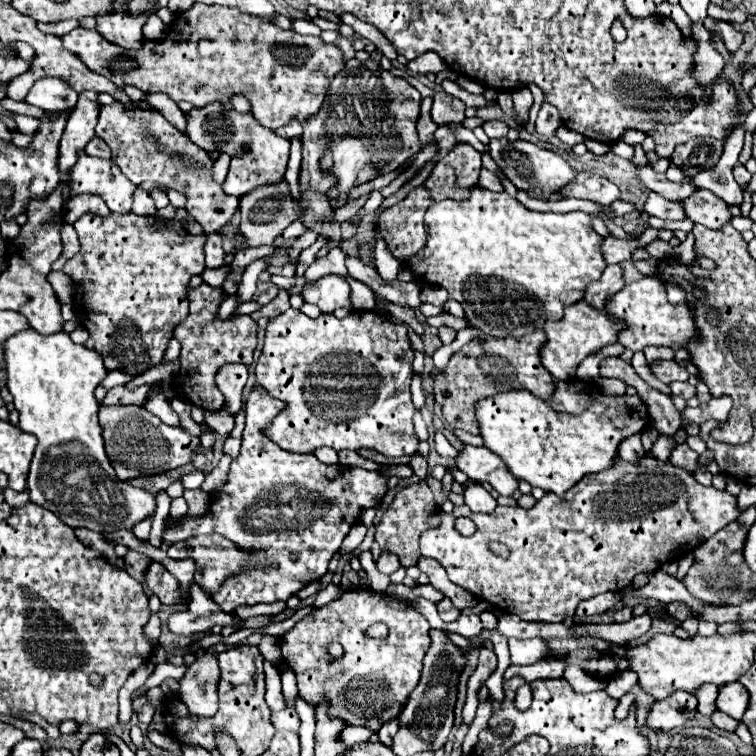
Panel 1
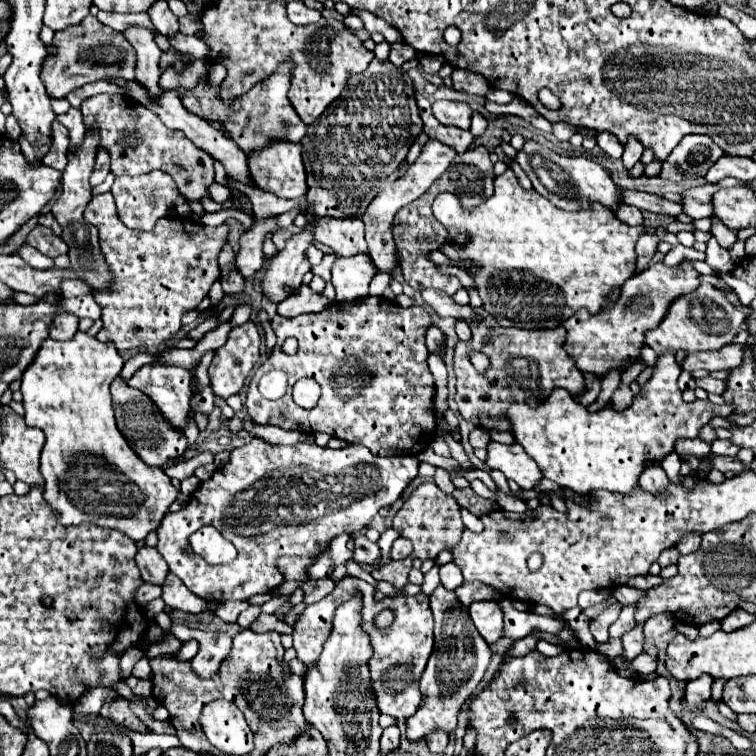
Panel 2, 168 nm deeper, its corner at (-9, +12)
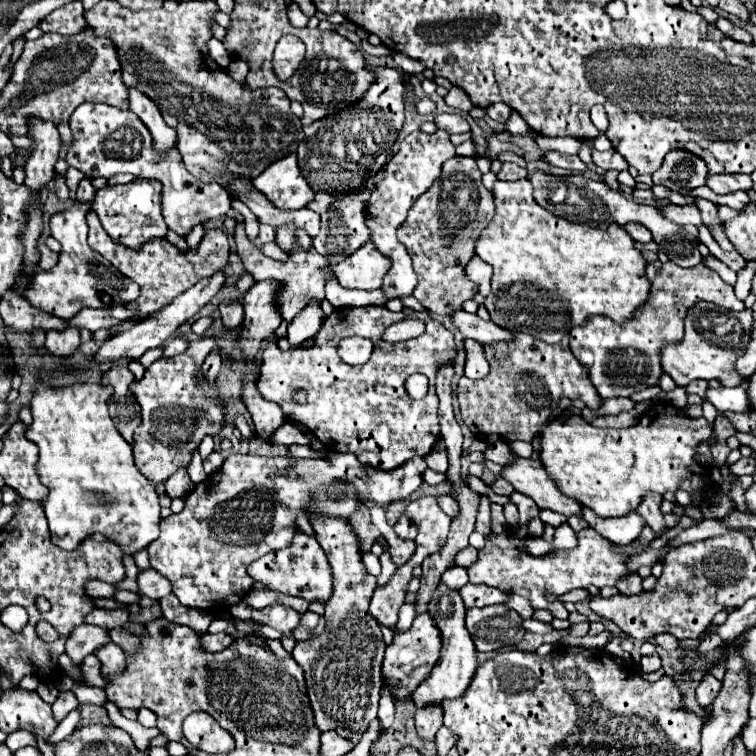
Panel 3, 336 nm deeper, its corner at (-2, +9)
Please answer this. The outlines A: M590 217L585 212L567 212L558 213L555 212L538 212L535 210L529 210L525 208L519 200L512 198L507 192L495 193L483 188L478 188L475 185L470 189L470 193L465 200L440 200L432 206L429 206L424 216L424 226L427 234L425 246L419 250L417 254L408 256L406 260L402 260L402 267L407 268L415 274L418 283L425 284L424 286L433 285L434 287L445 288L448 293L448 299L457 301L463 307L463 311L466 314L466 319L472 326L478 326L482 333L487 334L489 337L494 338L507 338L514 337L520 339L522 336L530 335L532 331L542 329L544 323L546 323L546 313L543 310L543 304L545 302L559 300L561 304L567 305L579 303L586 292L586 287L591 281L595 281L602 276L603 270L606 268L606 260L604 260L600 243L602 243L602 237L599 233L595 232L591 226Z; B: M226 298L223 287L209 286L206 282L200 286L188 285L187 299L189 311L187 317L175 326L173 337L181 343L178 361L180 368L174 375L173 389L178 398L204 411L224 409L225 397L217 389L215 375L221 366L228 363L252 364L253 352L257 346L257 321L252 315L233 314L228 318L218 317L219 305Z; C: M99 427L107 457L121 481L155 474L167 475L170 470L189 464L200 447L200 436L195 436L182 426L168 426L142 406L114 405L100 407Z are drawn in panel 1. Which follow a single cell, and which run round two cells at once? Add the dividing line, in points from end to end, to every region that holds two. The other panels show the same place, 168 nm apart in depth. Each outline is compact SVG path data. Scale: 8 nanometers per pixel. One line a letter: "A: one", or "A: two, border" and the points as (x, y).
A: one
B: one
C: one

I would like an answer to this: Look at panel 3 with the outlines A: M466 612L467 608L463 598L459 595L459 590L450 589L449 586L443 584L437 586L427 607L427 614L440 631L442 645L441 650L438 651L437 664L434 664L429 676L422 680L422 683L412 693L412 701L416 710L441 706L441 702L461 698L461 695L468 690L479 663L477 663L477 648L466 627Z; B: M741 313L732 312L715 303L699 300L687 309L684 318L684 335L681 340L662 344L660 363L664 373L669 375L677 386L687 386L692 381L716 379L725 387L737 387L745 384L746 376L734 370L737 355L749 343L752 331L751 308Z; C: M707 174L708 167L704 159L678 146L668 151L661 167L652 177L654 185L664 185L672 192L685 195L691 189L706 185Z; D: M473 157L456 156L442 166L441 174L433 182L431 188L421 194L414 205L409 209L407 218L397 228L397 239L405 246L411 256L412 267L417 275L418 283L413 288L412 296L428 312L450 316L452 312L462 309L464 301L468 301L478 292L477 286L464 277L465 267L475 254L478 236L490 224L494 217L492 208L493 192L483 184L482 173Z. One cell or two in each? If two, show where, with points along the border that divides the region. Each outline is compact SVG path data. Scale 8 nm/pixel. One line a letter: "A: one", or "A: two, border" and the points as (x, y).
A: one
B: one
C: one
D: one

